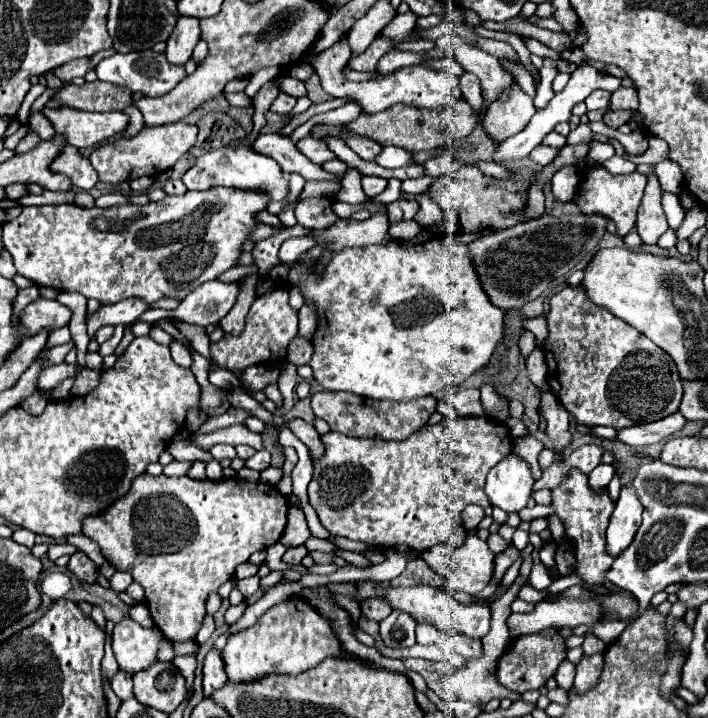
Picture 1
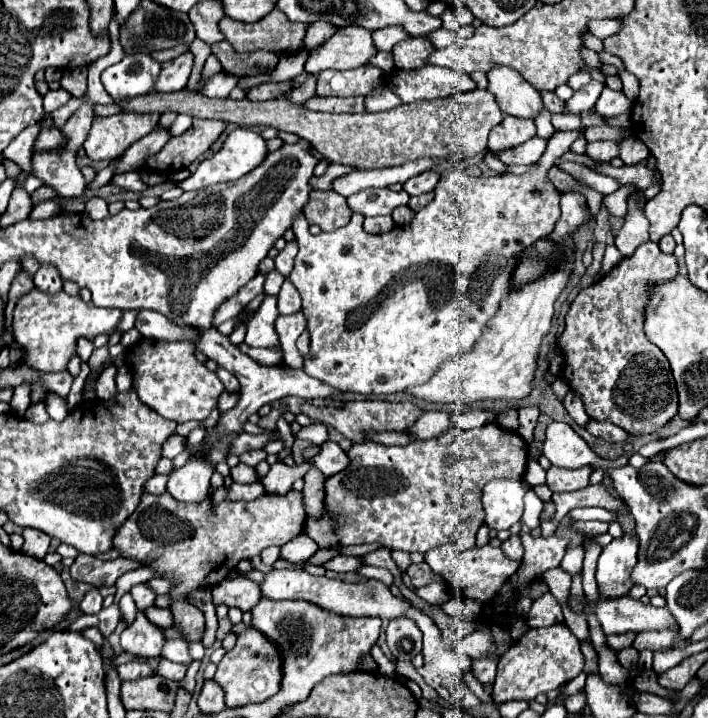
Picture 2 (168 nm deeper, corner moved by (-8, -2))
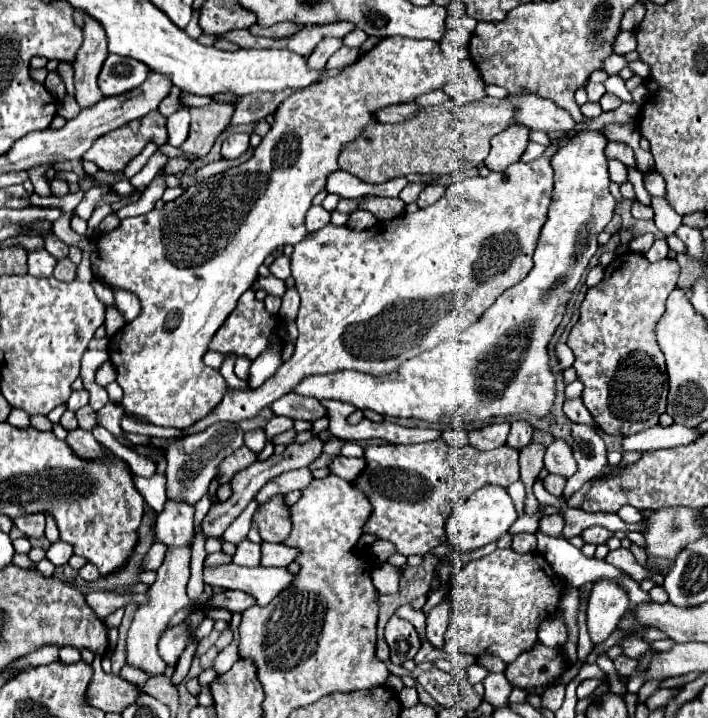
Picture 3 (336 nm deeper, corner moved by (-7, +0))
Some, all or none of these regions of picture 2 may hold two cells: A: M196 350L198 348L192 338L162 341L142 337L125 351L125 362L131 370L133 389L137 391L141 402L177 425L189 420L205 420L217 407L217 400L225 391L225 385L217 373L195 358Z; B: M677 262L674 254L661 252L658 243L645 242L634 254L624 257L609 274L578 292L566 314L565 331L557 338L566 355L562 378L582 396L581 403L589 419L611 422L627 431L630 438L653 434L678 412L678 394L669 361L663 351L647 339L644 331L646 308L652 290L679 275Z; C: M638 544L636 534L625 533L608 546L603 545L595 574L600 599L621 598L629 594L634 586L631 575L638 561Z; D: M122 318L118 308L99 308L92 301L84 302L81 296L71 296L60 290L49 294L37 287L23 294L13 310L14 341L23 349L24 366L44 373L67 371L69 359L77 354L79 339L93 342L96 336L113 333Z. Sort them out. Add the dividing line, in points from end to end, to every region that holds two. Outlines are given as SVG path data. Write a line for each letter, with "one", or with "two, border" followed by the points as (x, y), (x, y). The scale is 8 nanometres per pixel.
A: one
B: one
C: one
D: one

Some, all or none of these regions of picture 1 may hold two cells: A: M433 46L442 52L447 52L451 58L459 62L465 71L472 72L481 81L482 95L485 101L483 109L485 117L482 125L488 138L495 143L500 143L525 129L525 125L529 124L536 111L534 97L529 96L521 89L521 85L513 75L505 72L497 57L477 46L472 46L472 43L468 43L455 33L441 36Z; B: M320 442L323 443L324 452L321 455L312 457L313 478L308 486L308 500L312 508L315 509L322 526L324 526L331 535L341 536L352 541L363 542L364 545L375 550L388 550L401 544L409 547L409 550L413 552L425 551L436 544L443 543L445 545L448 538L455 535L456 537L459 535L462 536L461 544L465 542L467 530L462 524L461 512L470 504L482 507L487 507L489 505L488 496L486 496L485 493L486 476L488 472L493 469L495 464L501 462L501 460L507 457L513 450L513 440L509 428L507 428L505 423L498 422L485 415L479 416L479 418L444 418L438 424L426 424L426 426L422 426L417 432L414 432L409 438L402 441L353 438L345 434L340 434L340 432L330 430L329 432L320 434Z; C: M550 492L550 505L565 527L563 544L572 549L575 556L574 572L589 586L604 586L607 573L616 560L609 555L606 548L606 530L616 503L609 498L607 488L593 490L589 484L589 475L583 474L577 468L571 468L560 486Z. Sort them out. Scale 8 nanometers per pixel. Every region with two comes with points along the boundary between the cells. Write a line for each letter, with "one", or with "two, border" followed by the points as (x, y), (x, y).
A: two, border (514, 78), (501, 94), (485, 105)
B: one
C: one

